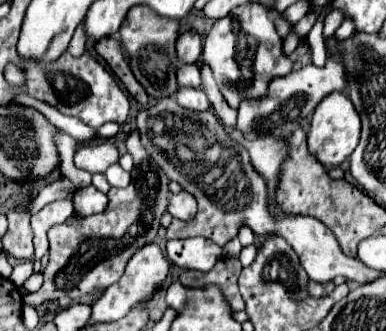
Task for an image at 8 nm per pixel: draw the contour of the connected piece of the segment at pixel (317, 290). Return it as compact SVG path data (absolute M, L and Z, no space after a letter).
M310 281L308 283L308 293L312 295L312 297L322 297L322 295L326 295L326 293L330 293L333 291L335 285L332 281L326 283L316 283L314 281Z

